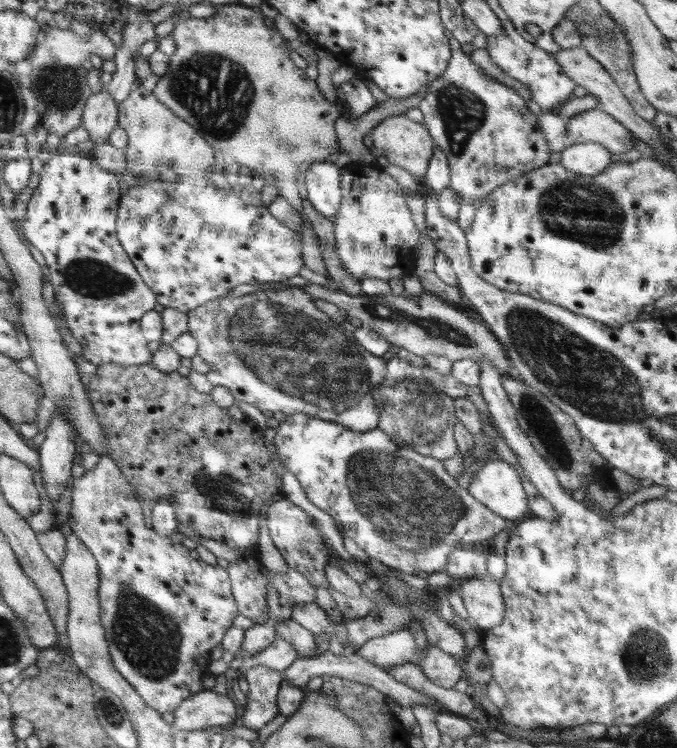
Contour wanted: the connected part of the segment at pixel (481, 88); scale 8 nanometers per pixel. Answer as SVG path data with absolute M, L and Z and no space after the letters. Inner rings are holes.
M454 38L450 40L452 55L448 66L436 80L429 82L427 95L418 107L423 112L424 125L433 142L446 155L450 171L448 187L456 192L460 203L463 200L478 209L483 198L496 188L548 163L551 150L537 116L528 109L523 96L483 73L483 68L470 59L470 55L462 52L461 45Z

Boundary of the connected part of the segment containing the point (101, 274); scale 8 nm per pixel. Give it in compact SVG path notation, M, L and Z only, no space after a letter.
M64 150L43 164L38 186L28 201L26 219L22 221L24 234L38 248L50 268L50 282L55 300L63 308L72 328L71 333L84 349L83 357L100 365L112 363L123 367L146 365L152 360L153 346L141 331L141 316L156 306L156 297L142 280L135 263L116 240L116 208L120 199L120 184L112 171L96 166L89 158Z

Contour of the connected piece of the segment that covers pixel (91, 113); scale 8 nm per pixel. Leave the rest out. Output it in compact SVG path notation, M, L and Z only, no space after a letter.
M104 87L103 91L92 93L85 102L82 113L82 121L89 138L94 145L101 145L107 142L111 132L119 123L119 105L115 103L112 95Z

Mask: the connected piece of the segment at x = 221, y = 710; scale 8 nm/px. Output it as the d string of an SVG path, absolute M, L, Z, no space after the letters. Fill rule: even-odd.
M204 689L183 700L173 712L173 727L178 730L223 729L230 727L236 720L236 705L228 695L222 695L212 689Z

